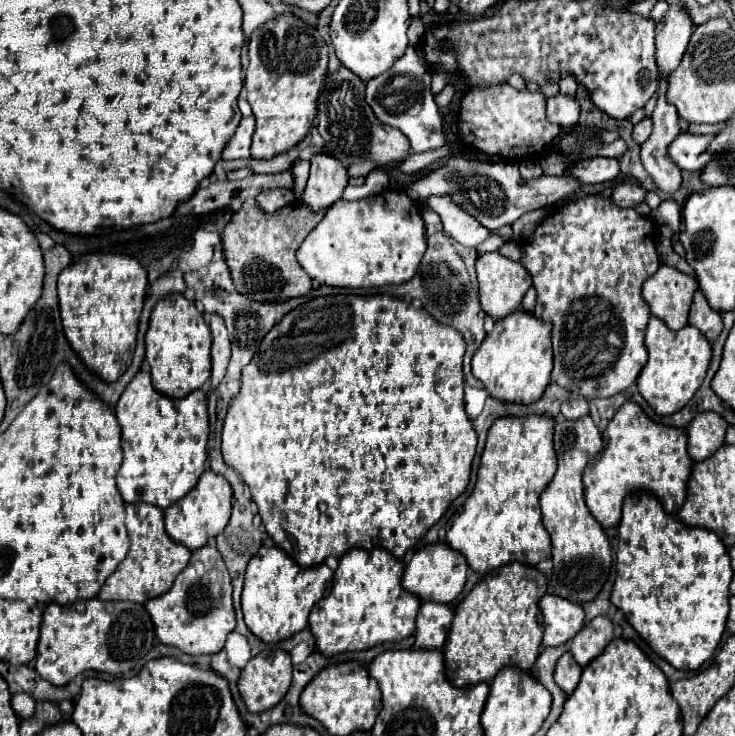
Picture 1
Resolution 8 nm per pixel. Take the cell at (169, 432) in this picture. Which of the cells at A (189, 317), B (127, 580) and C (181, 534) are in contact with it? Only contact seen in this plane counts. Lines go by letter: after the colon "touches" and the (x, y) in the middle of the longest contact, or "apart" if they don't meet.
A: touches (163, 393)
B: touches (148, 503)
C: touches (189, 491)

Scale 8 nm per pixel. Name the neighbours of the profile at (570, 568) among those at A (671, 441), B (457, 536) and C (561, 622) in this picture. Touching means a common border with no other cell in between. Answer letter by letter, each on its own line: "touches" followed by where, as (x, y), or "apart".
A: touches (583, 486)
B: touches (545, 489)
C: touches (564, 598)

